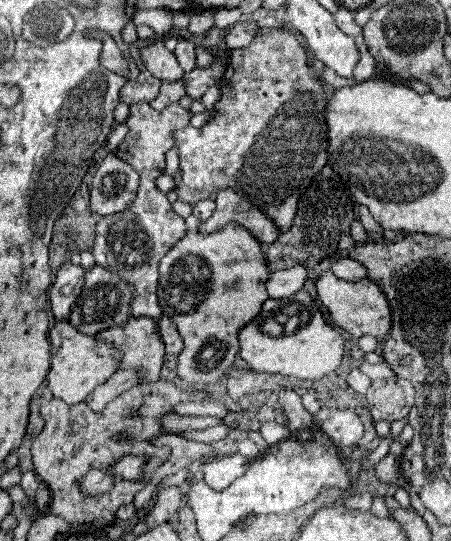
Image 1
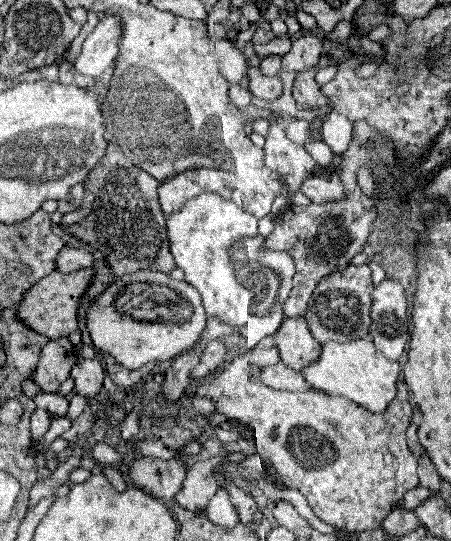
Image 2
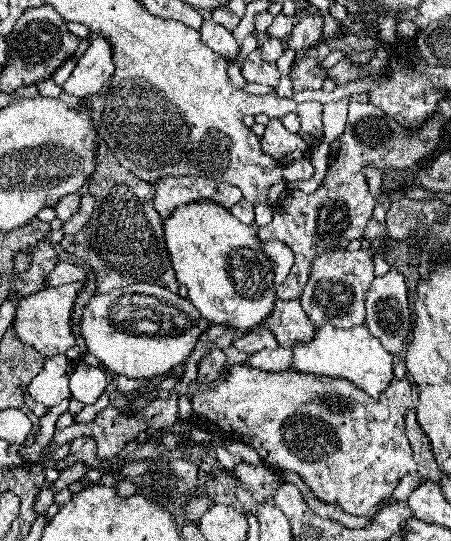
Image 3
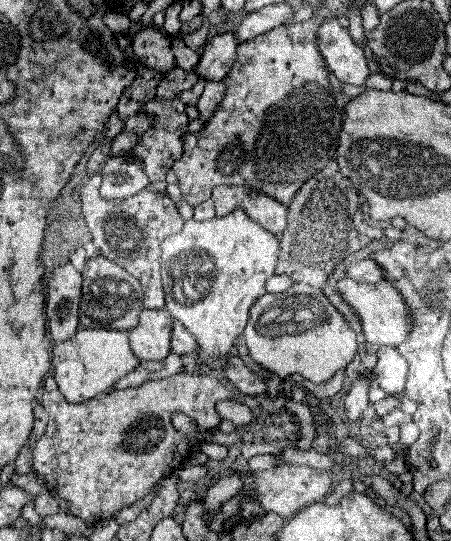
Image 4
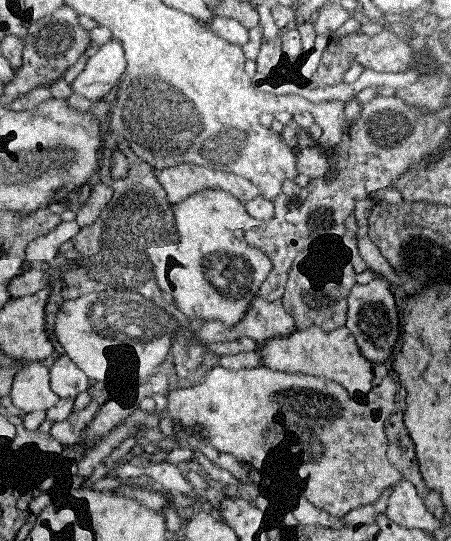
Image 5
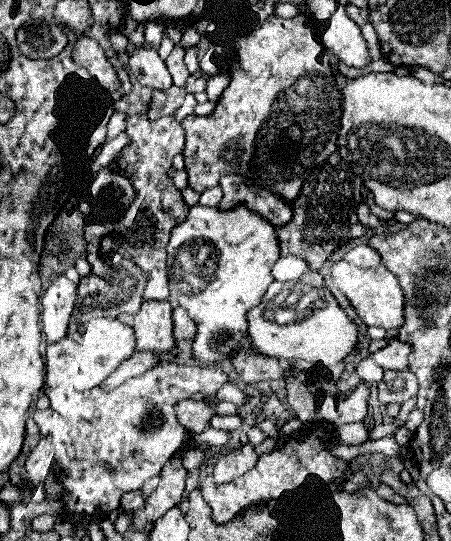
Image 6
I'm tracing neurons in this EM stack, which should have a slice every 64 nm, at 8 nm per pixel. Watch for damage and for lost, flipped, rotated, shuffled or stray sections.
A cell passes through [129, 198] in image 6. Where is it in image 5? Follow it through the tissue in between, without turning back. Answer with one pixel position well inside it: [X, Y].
[312, 161]

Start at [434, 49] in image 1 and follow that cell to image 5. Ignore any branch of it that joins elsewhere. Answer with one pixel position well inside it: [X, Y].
[53, 44]

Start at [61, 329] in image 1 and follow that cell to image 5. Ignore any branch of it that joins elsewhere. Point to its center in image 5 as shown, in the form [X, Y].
[331, 355]

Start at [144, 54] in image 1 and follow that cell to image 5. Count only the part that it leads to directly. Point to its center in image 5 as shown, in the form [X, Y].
[331, 16]

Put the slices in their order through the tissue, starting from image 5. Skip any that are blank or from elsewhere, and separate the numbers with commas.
5, 3, 2, 4, 6, 1

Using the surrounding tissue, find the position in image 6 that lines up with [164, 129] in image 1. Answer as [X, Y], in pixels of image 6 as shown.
[158, 143]

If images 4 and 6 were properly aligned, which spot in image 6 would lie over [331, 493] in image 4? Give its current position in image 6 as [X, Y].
[337, 479]

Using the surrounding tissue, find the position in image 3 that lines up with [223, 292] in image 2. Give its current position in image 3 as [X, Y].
[225, 305]

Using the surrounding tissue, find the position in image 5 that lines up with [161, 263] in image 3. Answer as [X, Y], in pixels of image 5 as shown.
[144, 268]

